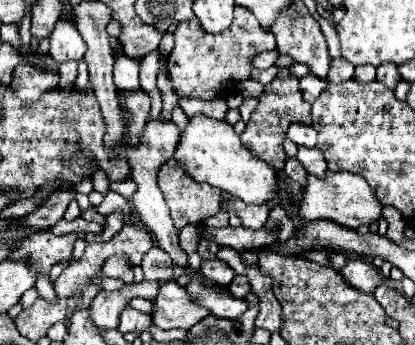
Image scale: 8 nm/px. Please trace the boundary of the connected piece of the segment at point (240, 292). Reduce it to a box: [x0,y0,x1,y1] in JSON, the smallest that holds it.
[229,276,249,298]

